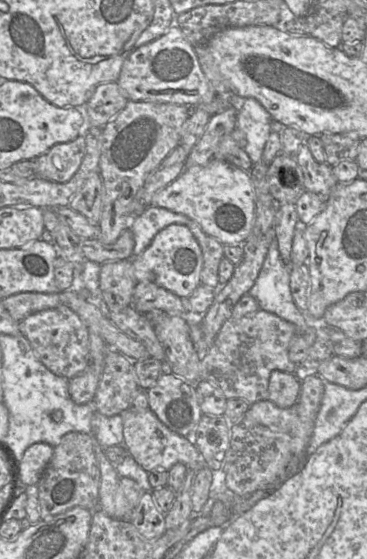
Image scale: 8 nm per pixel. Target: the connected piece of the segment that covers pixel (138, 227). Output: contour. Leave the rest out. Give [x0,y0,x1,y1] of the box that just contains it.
[130,206,189,257]

